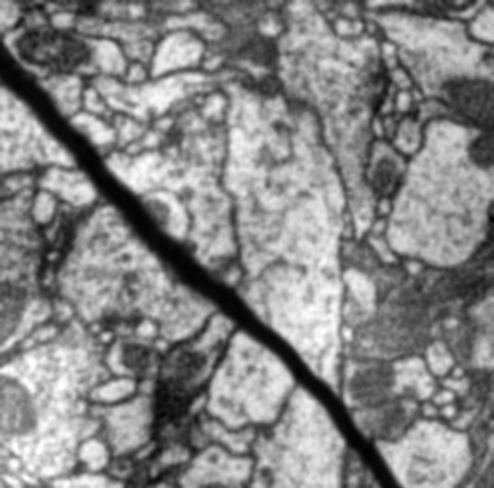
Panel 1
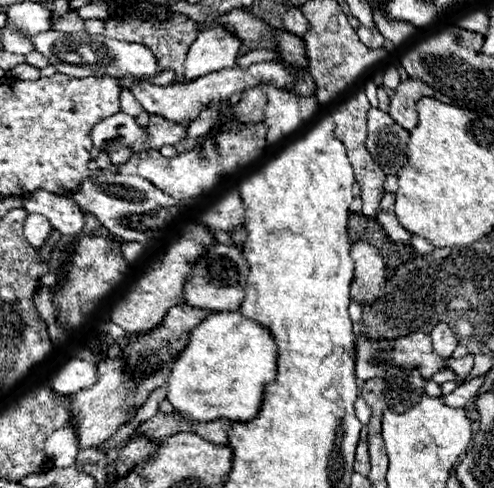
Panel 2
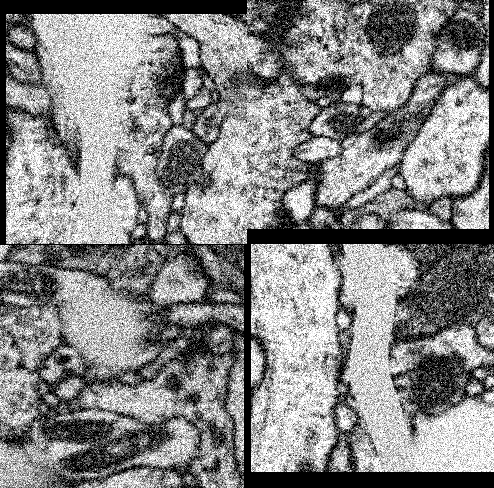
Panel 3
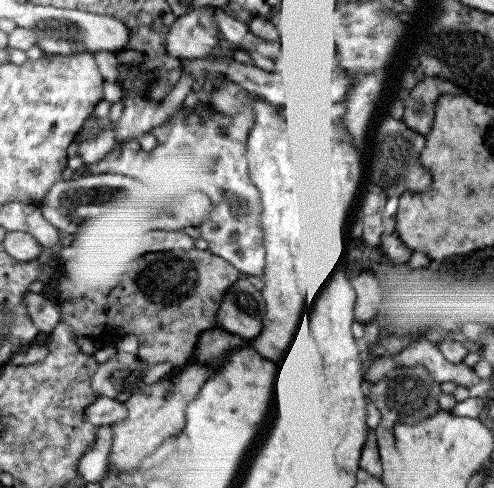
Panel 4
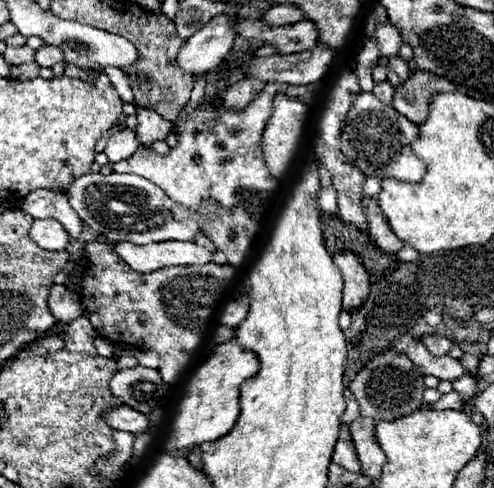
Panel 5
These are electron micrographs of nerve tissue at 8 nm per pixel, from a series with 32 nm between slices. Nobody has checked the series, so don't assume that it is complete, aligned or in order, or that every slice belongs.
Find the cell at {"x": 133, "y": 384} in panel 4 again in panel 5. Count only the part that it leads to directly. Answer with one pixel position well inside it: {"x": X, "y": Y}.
{"x": 142, "y": 390}

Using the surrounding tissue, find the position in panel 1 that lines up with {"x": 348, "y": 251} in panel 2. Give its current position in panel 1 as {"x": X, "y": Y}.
{"x": 341, "y": 277}

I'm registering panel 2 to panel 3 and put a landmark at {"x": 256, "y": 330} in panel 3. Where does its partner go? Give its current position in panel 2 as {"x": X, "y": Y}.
{"x": 257, "y": 320}

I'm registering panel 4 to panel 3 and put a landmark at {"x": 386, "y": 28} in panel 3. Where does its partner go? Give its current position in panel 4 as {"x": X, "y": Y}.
{"x": 160, "y": 279}

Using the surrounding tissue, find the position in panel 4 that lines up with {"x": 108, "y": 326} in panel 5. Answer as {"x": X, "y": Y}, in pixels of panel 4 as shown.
{"x": 89, "y": 324}

